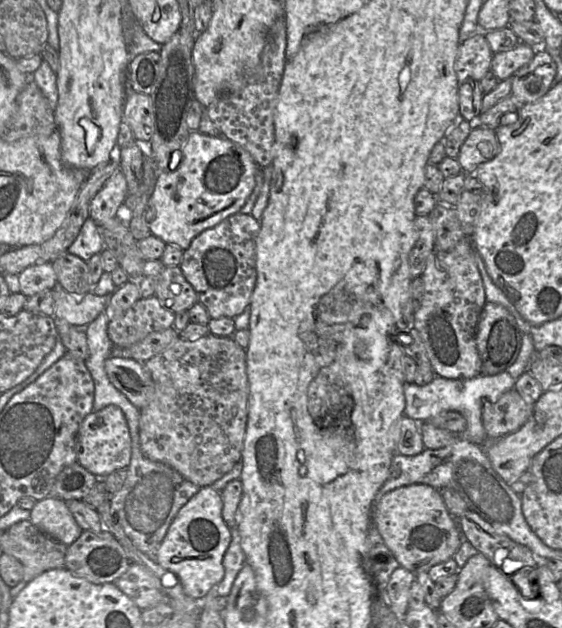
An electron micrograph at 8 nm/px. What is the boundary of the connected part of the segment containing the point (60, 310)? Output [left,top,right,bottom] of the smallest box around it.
[51,284,109,327]

